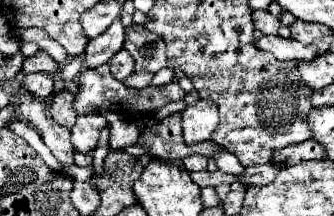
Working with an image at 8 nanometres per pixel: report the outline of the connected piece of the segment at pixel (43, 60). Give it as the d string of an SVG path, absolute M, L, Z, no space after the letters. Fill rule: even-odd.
M39 51L31 59L23 61L23 73L47 73L53 75L59 71L59 63L53 61L45 51Z

